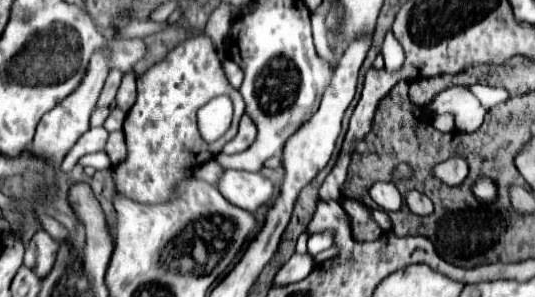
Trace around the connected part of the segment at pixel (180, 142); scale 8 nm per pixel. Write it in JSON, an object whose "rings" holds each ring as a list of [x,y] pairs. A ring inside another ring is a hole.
{"rings":[[[193,36],[193,38],[187,38],[181,44],[177,44],[161,62],[157,62],[143,76],[137,78],[137,102],[129,110],[129,114],[125,118],[125,124],[123,124],[123,132],[125,132],[125,140],[127,140],[127,158],[111,170],[111,178],[115,182],[115,192],[117,194],[125,194],[129,200],[135,200],[135,202],[141,202],[141,204],[171,202],[177,196],[179,182],[189,178],[191,172],[197,166],[215,158],[221,152],[221,148],[231,138],[235,138],[239,120],[245,112],[245,104],[243,104],[241,94],[225,78],[223,62],[225,62],[225,54],[217,52],[217,48],[213,46],[213,40],[209,36]],[[221,94],[229,94],[231,100],[233,100],[233,106],[235,106],[233,124],[219,140],[209,144],[199,134],[197,110],[201,106],[205,106],[211,98],[221,96]]]}

